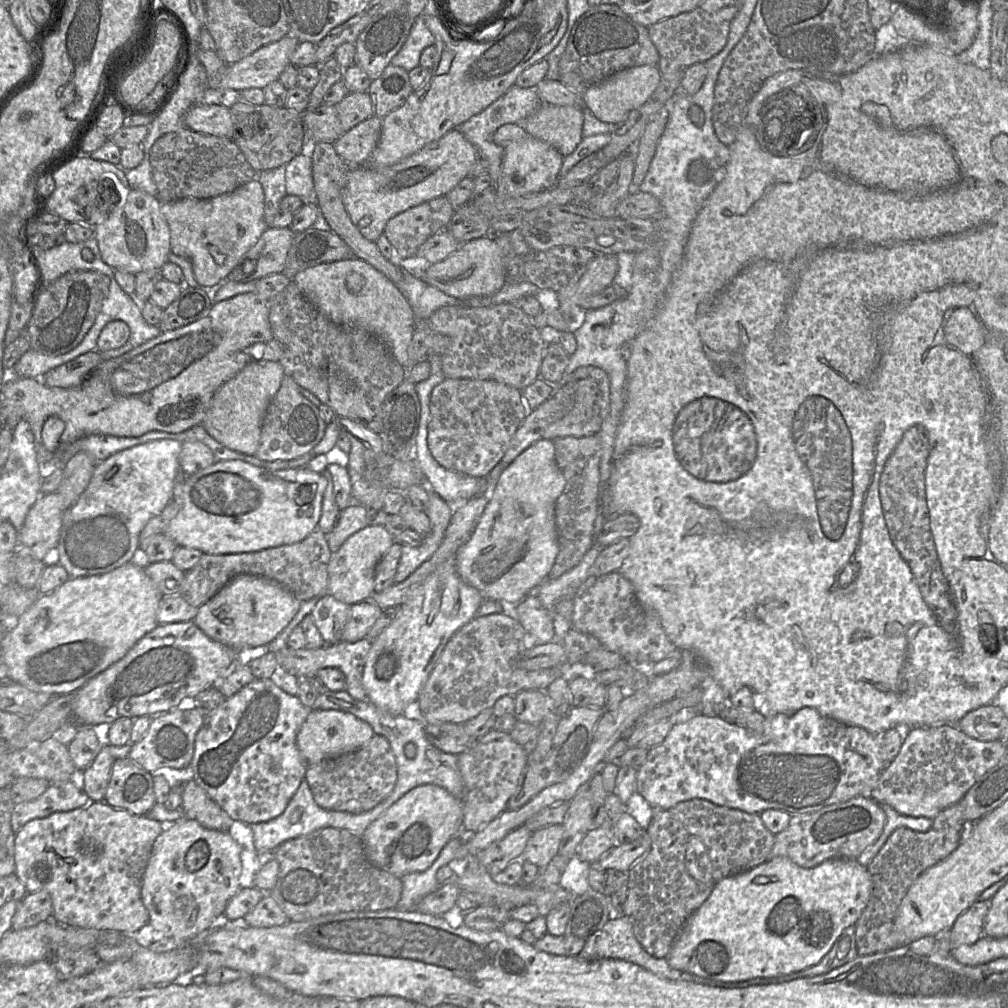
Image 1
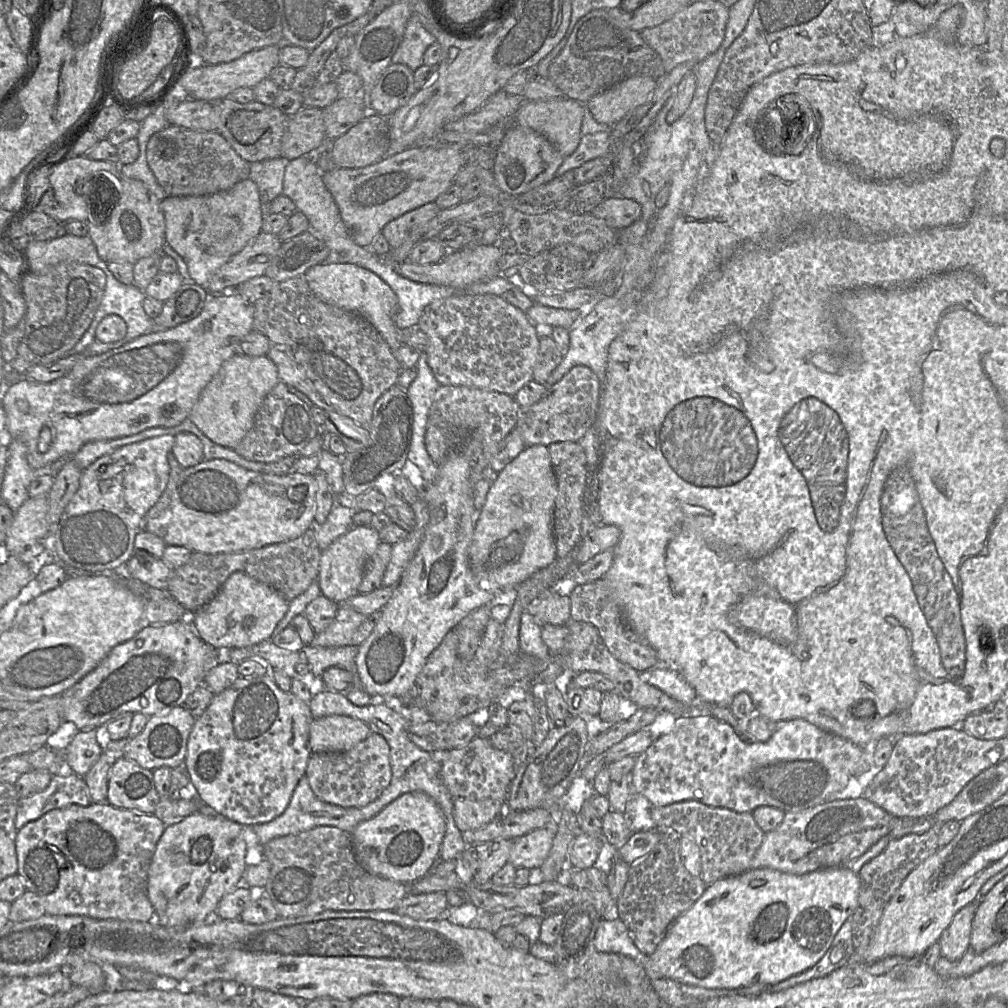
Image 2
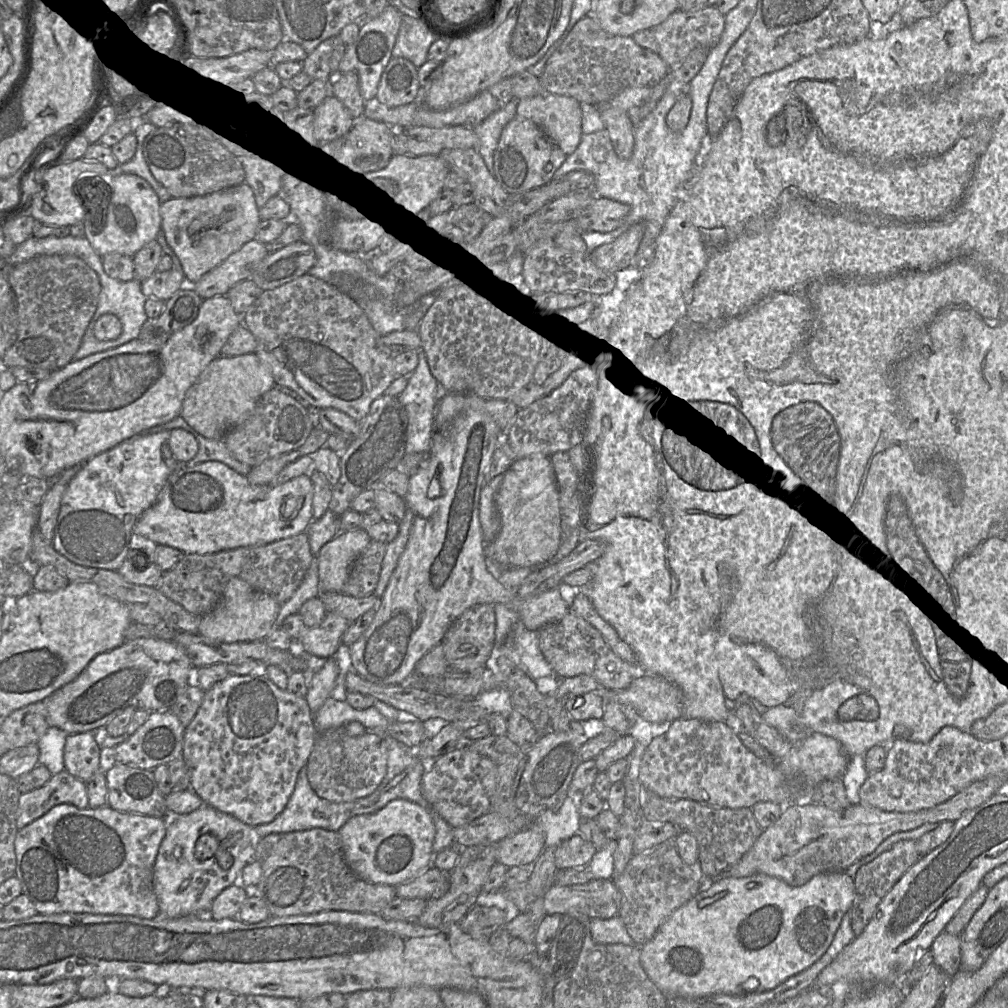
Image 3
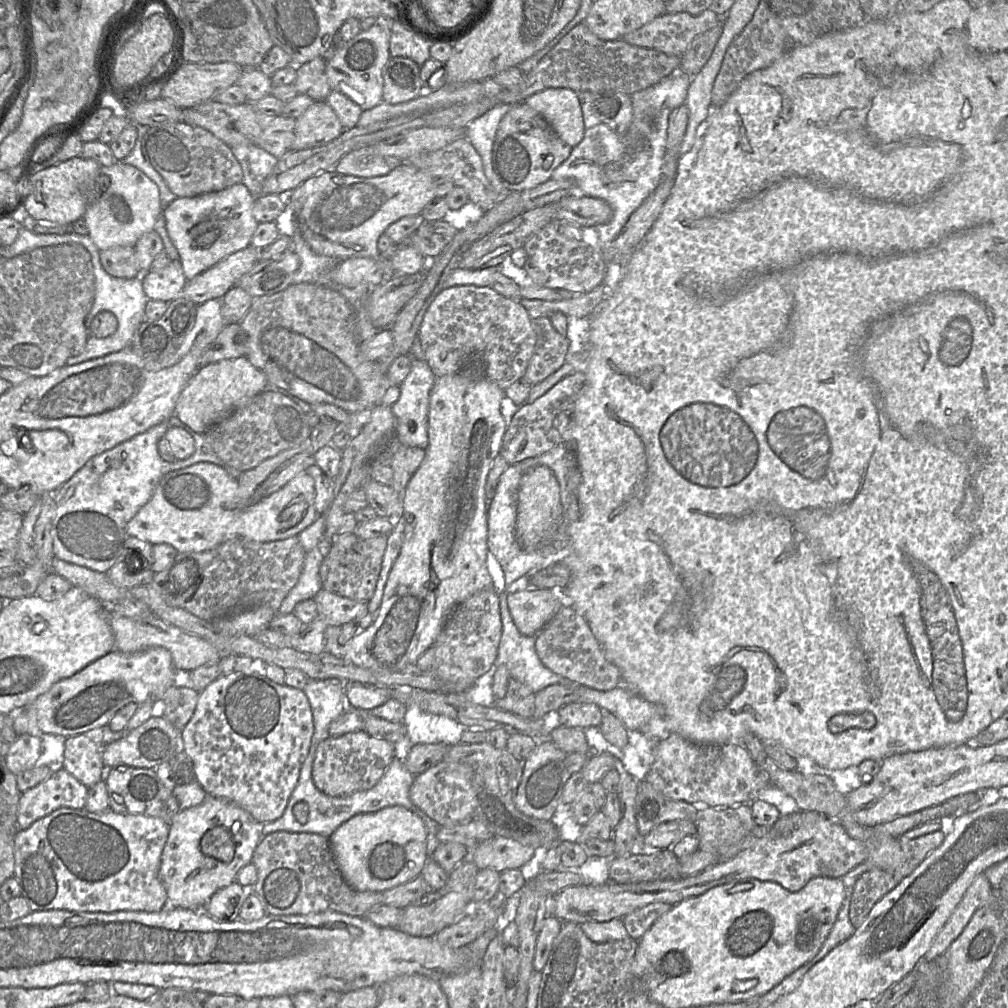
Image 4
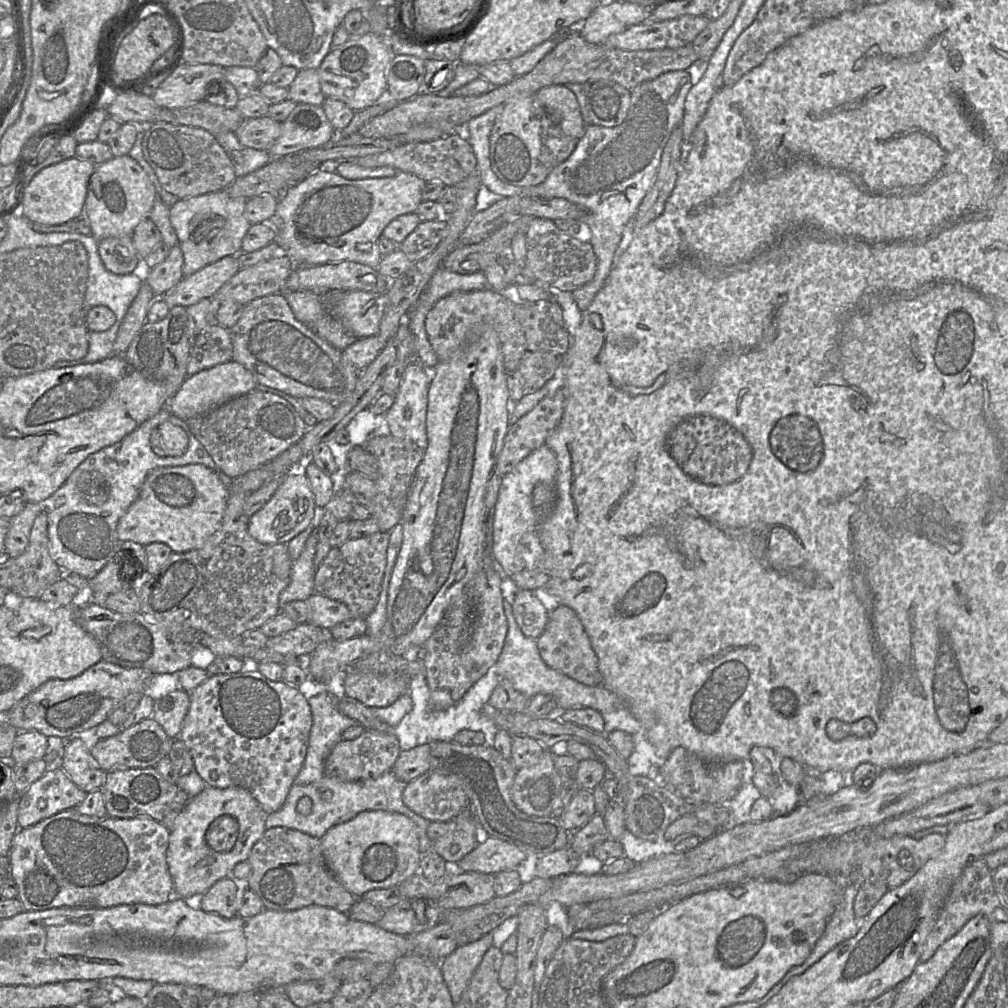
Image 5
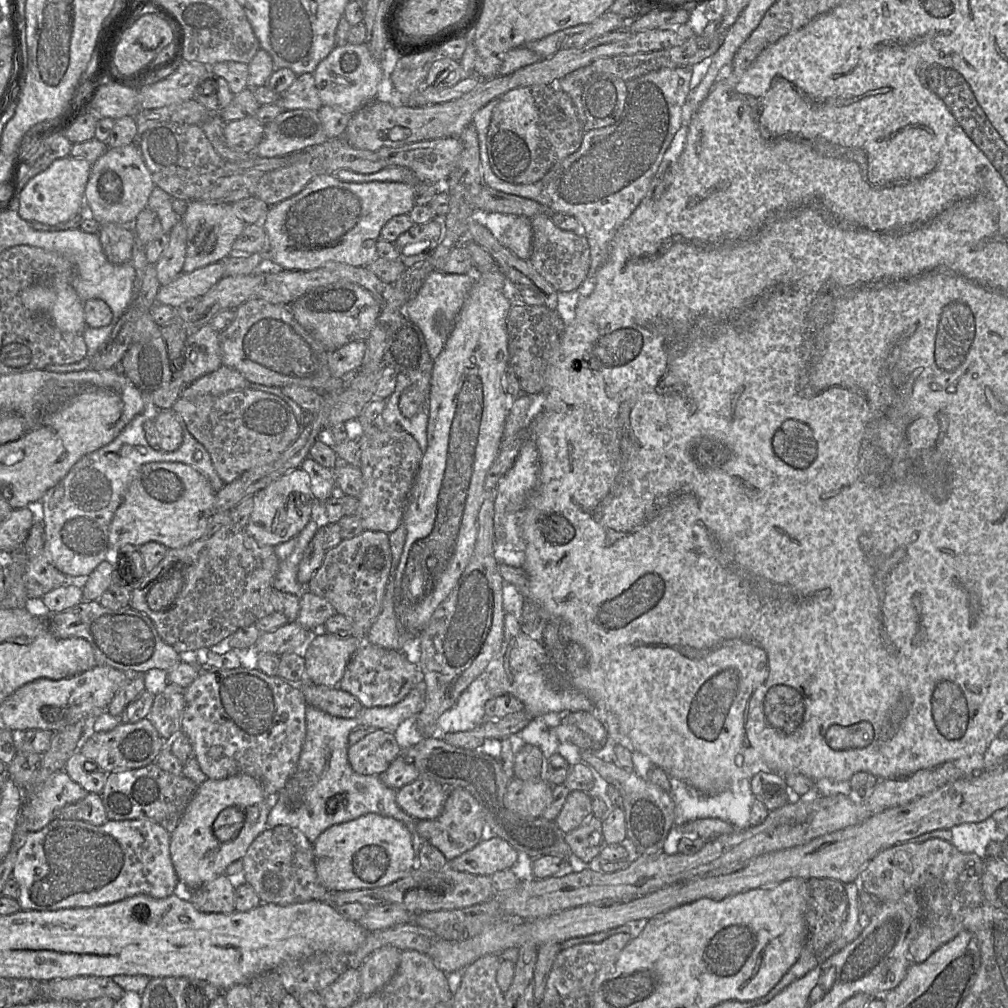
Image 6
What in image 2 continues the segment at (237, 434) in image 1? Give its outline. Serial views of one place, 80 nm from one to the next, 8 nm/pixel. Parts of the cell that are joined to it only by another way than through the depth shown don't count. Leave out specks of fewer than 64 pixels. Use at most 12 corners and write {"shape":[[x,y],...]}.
{"shape":[[235,354],[188,419],[234,450],[278,382],[267,356]]}

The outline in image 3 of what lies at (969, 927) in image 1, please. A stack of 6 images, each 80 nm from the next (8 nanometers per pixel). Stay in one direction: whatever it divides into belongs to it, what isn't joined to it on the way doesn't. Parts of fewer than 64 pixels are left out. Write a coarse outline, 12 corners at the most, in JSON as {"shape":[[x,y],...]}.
{"shape":[[943,931],[930,950],[949,977],[960,970],[960,935]]}

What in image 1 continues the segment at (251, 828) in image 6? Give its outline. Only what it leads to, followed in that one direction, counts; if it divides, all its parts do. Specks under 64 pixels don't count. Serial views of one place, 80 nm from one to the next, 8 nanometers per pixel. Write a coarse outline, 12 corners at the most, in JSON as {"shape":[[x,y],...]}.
{"shape":[[182,819],[141,883],[149,926],[188,942],[239,890],[229,832]]}

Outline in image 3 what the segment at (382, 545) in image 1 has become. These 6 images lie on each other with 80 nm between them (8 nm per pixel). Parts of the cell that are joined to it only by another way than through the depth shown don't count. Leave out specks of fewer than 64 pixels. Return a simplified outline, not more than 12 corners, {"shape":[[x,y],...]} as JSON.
{"shape":[[365,529],[340,532],[317,555],[322,592],[341,593],[370,544]]}

